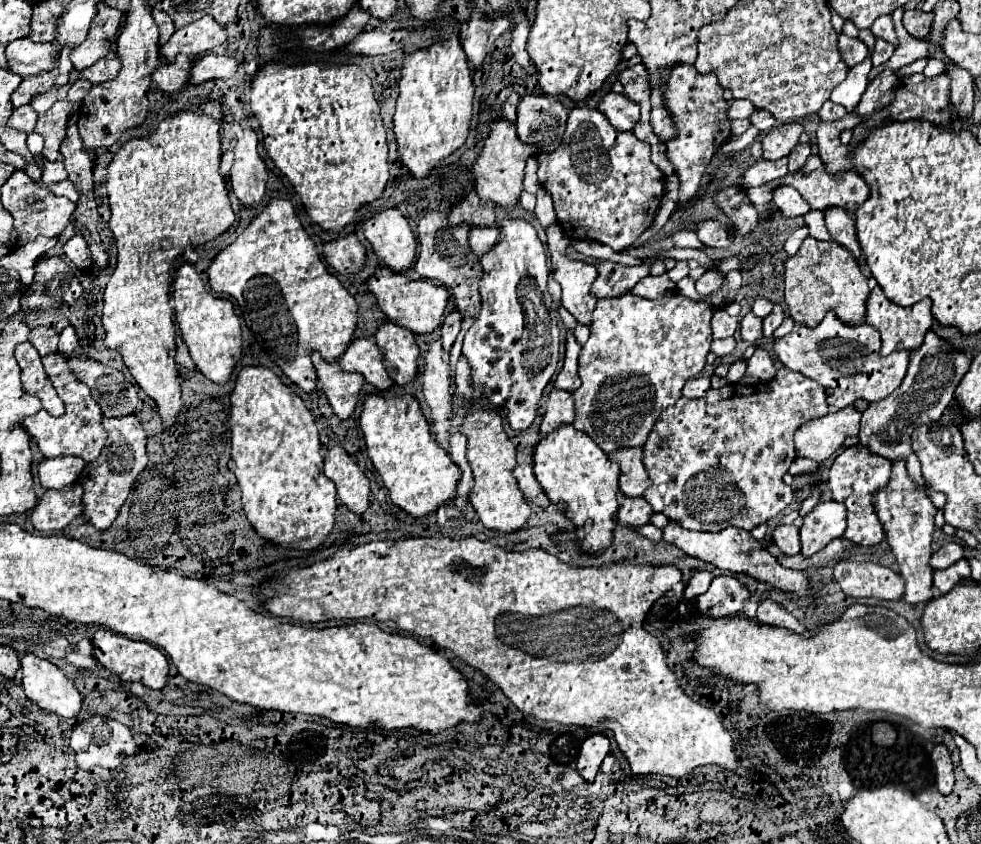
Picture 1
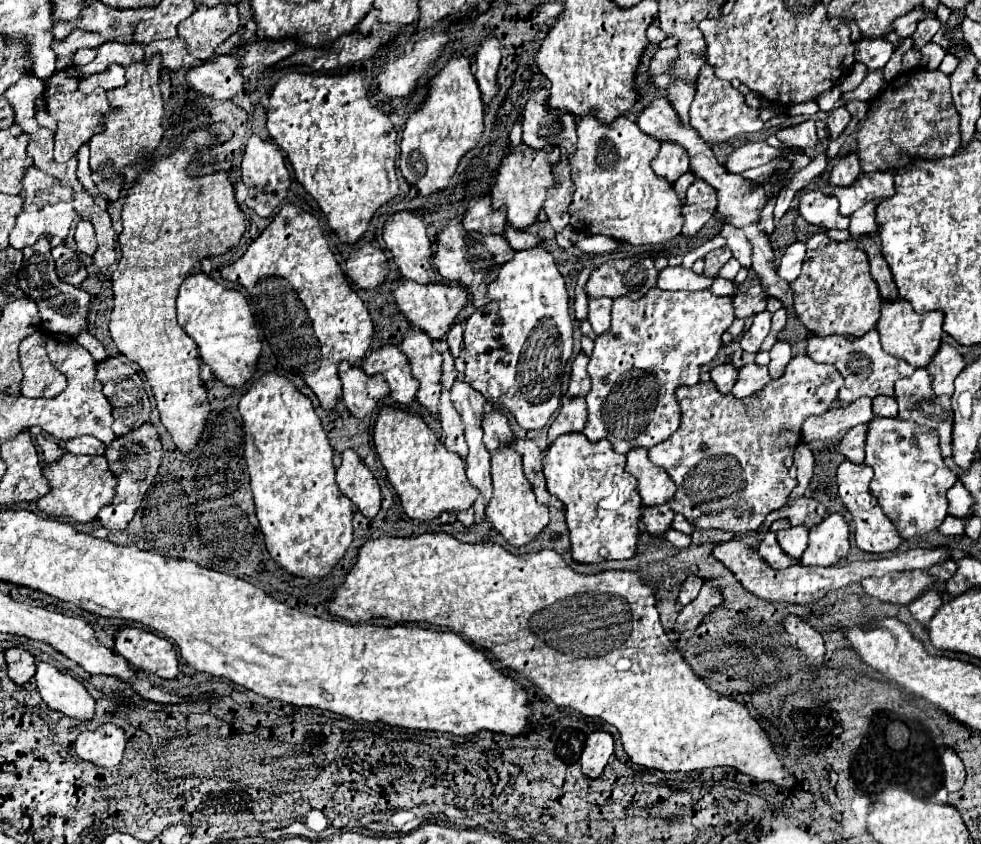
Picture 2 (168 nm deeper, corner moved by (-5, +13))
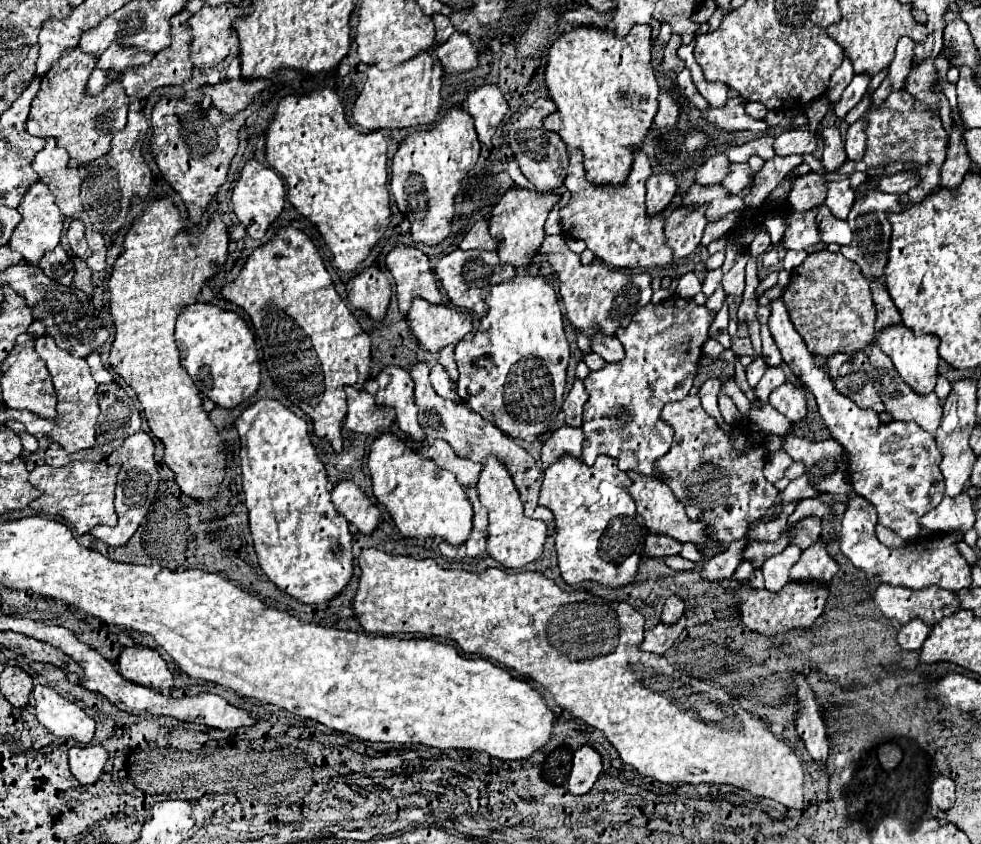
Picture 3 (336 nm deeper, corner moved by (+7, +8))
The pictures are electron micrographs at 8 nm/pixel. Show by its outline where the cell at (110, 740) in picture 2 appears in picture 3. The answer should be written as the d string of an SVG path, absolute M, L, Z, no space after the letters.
M75 745L69 749L69 769L79 783L95 783L101 775L109 753L103 745Z

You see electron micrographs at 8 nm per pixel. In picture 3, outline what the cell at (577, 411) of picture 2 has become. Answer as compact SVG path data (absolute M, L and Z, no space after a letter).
M563 425L551 433L551 437L541 447L541 463L543 469L559 457L559 453L571 453L573 457L581 457L581 443L583 443L583 431L579 427Z

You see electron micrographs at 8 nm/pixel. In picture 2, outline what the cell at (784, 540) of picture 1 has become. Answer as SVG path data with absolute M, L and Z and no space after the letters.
M795 526L789 530L779 530L777 540L779 540L779 546L783 548L783 552L787 552L787 556L801 558L801 554L807 548L807 528Z

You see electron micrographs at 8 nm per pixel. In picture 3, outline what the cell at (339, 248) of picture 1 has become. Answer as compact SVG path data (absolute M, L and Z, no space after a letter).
M371 265L363 269L359 275L351 277L347 283L347 301L369 313L375 321L381 321L389 299L391 299L391 285L385 271Z

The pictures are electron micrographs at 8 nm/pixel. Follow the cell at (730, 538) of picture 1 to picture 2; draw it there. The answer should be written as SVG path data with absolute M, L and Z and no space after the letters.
M739 540L723 542L713 548L713 556L723 562L733 576L743 584L743 588L751 594L755 594L761 600L767 602L783 602L783 604L813 604L821 600L829 590L839 590L841 586L847 586L851 582L861 582L869 576L885 576L893 570L927 570L933 564L939 564L949 558L945 548L937 550L923 550L923 548L911 548L907 552L899 552L891 558L871 560L871 562L851 562L847 566L791 566L787 570L773 570L769 568L757 554L757 550L741 544Z

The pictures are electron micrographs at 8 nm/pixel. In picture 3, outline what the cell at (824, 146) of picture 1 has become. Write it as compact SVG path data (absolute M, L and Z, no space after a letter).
M849 179L831 181L827 183L827 197L825 205L831 209L831 213L839 219L845 219L849 215L849 209L855 201L855 193L849 187Z

